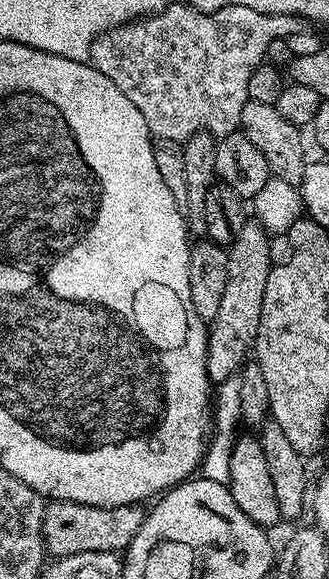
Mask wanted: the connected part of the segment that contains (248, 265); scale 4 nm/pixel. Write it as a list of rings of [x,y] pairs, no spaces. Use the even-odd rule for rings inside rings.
[[[249,220],[230,245],[226,292],[208,331],[207,370],[212,383],[220,384],[236,375],[256,345],[259,321],[262,318],[263,294],[273,265],[270,235],[260,221]]]

